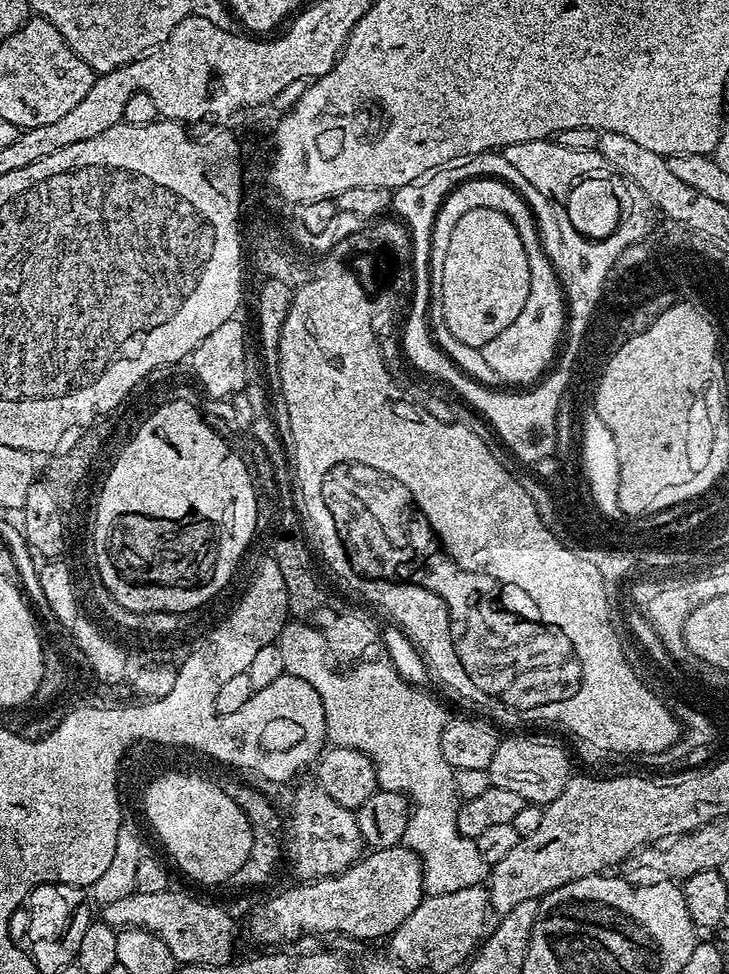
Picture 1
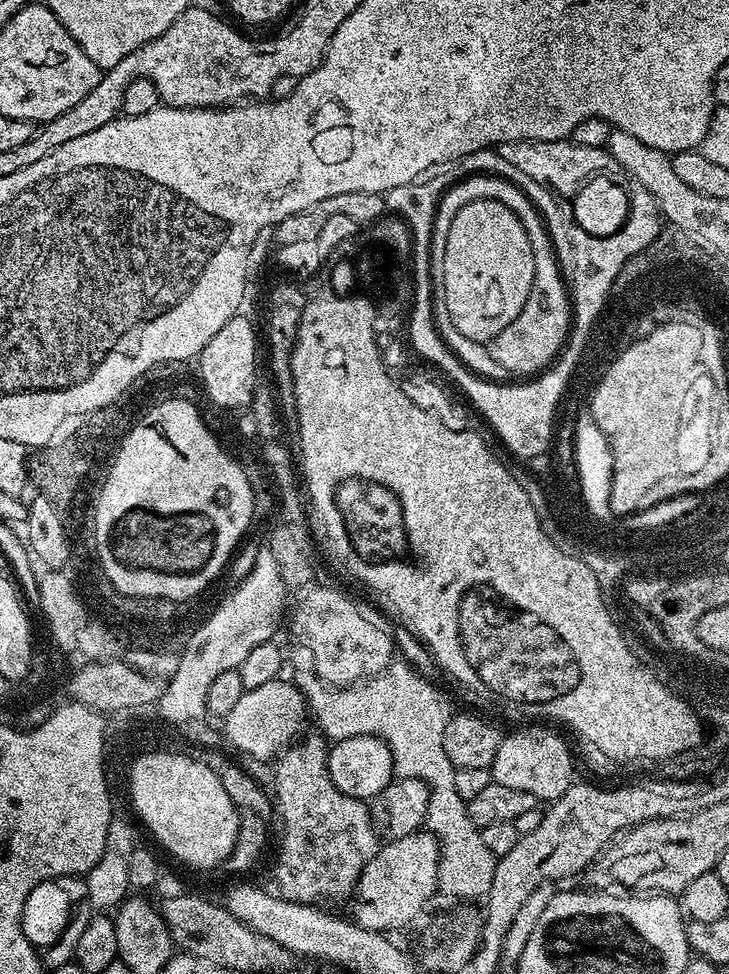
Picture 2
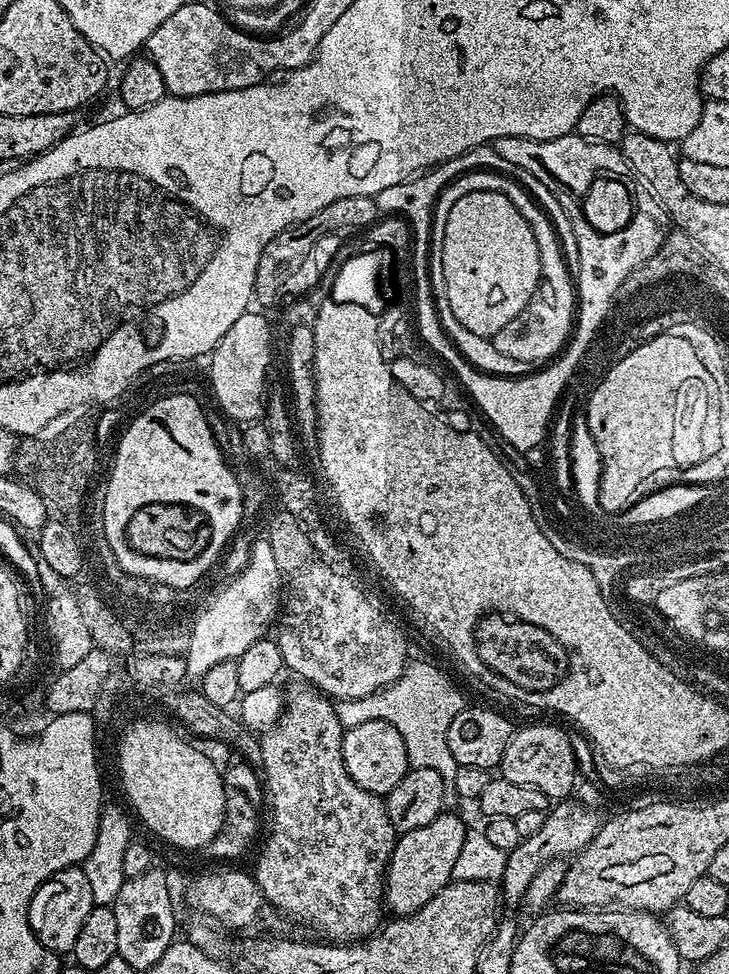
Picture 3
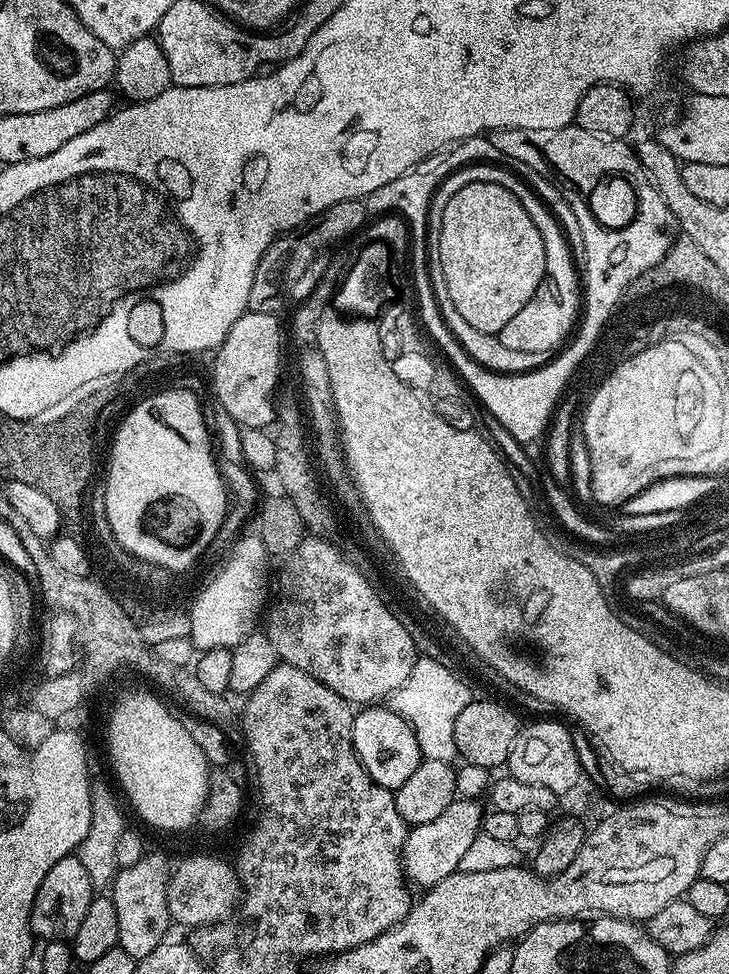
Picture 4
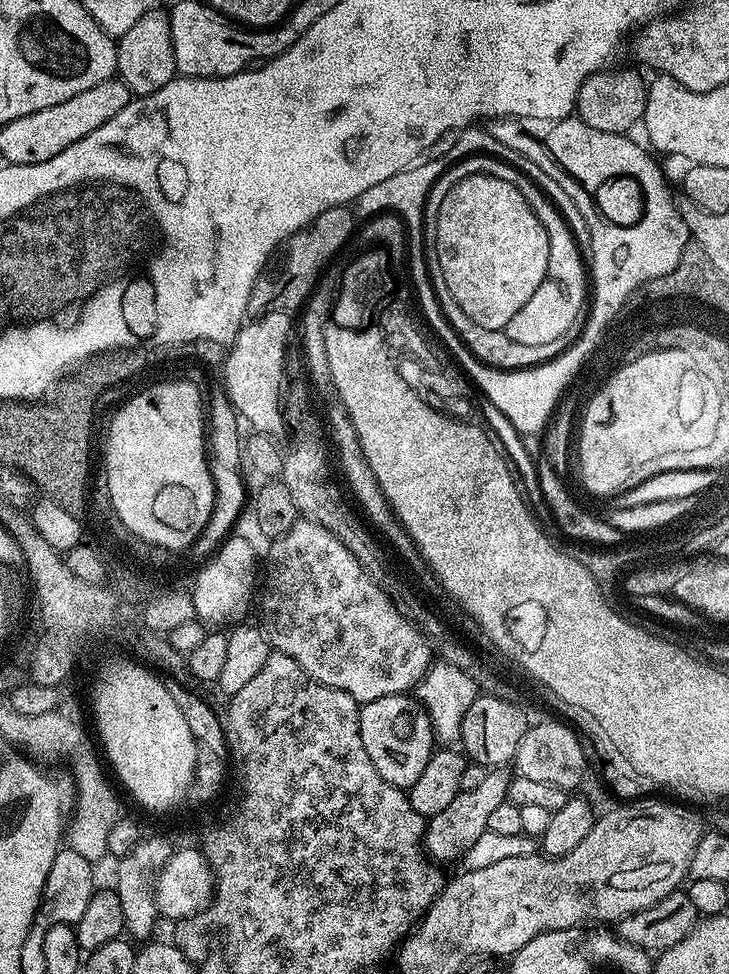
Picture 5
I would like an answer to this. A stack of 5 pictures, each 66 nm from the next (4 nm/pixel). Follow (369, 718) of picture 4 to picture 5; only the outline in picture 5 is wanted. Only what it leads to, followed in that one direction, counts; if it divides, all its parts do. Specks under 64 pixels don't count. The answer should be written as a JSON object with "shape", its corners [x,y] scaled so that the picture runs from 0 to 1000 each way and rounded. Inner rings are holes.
{"shape":[[[560,713],[513,717],[513,721],[494,723],[494,753],[497,766],[513,782],[513,791],[540,807],[561,810],[573,803],[584,782],[595,771],[595,748],[586,730],[565,727],[567,716]],[[576,730],[576,731],[575,731]],[[594,764],[594,765],[593,765]]]}

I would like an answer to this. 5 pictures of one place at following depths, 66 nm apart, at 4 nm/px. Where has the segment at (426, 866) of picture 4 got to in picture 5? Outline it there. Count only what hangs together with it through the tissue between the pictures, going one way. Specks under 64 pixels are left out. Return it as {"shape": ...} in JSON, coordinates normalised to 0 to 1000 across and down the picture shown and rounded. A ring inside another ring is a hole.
{"shape":[[[669,791],[657,807],[631,812],[623,823],[612,828],[612,832],[591,838],[579,859],[583,876],[598,885],[630,884],[639,877],[639,873],[645,873],[645,869],[650,869],[650,864],[656,864],[656,860],[661,860],[661,856],[669,853],[667,844],[672,841],[675,833],[694,824],[698,800],[698,794],[691,794],[691,791]]]}

